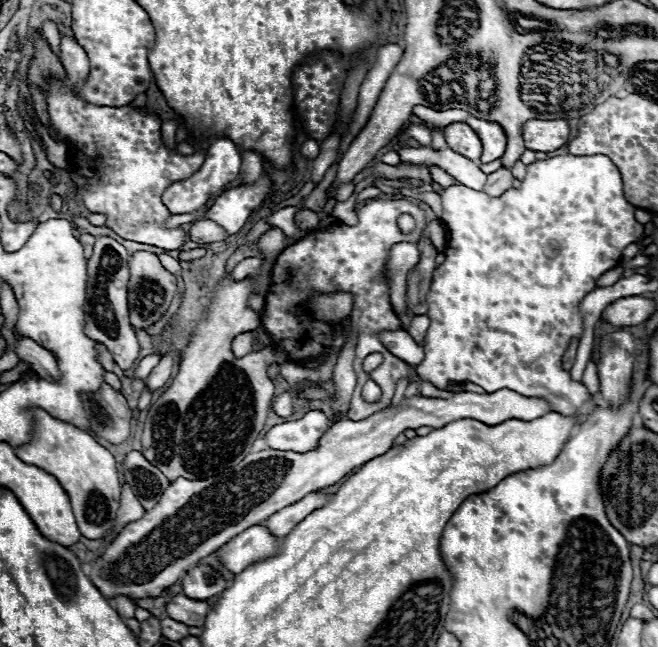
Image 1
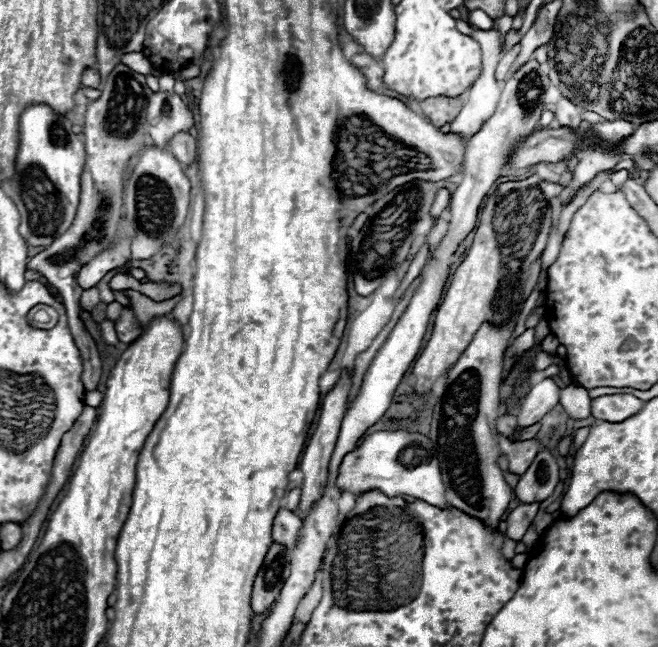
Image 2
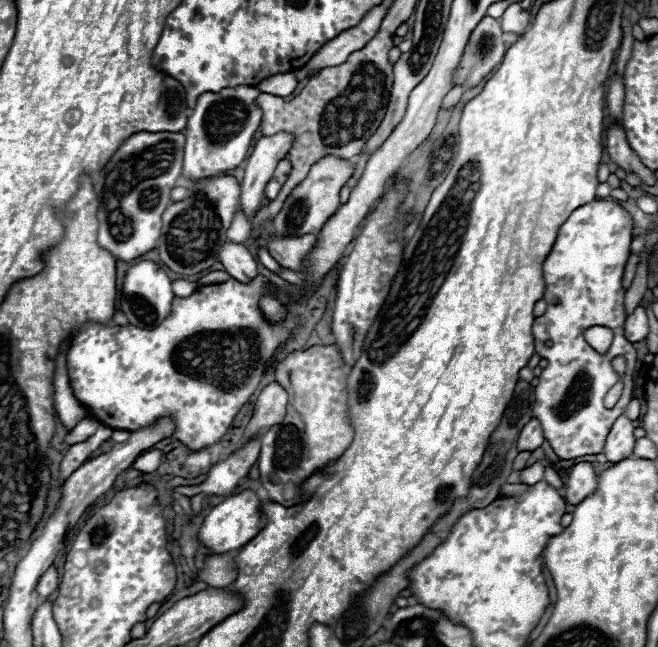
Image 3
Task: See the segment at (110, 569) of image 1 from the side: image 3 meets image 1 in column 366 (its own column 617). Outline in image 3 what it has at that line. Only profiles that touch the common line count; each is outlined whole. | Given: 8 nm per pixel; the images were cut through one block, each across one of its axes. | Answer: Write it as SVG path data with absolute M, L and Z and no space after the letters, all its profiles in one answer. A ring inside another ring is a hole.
M624 414L616 418L616 422L612 424L612 430L606 438L606 444L604 444L604 454L608 458L608 462L620 462L624 458L628 458L632 454L632 448L634 448L634 426L632 426L632 420L626 418Z

